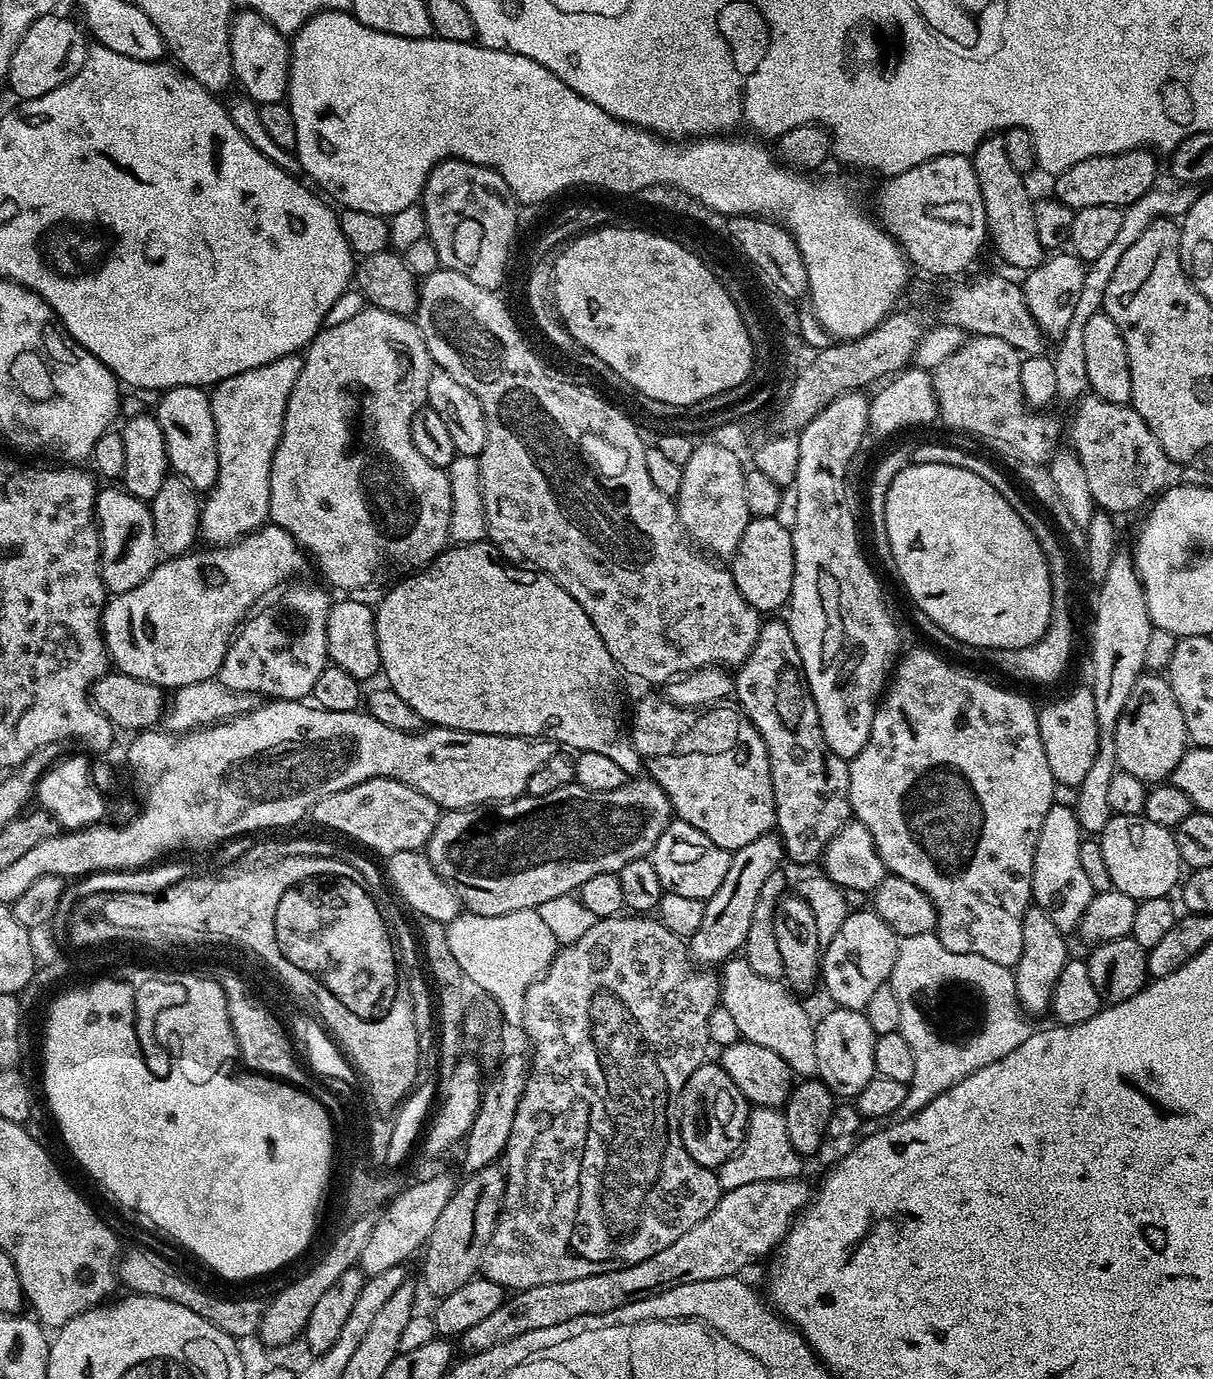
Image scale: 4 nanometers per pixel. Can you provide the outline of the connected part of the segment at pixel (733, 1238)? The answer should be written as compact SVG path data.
M803 1179L771 1180L770 1182L749 1182L746 1186L727 1189L720 1201L695 1226L690 1226L682 1238L670 1242L666 1250L658 1250L658 1254L650 1254L650 1258L642 1258L634 1266L626 1266L618 1270L610 1270L602 1274L590 1274L590 1278L570 1278L570 1282L546 1282L546 1286L530 1286L505 1295L502 1306L494 1310L482 1322L470 1326L458 1338L461 1353L485 1352L502 1342L510 1342L510 1338L518 1338L518 1334L530 1334L530 1330L546 1330L546 1326L558 1326L558 1322L570 1322L570 1318L582 1318L594 1314L606 1314L610 1310L618 1310L635 1300L654 1296L666 1288L693 1284L694 1282L710 1282L714 1278L726 1278L743 1273L747 1264L760 1260L775 1249L784 1233L792 1227L792 1221L810 1199L810 1188L803 1184Z

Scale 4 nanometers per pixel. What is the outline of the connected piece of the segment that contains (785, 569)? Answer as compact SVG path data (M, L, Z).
M758 516L749 519L746 530L742 534L742 542L738 542L738 550L730 558L730 571L734 578L734 586L738 586L738 594L746 598L746 602L761 614L776 614L787 605L792 596L794 582L794 546L792 530L776 516Z

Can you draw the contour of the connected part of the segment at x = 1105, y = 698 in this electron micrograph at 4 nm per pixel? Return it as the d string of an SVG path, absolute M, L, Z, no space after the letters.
M1124 550L1117 551L1116 557L1110 562L1110 570L1106 570L1106 578L1100 585L1096 596L1096 621L1092 624L1092 681L1090 687L1094 694L1094 714L1098 718L1098 754L1094 758L1086 778L1082 778L1079 788L1075 789L1074 807L1081 829L1088 834L1098 834L1113 816L1110 806L1110 778L1118 771L1116 763L1116 727L1118 718L1126 706L1126 698L1130 698L1130 690L1134 682L1145 671L1146 645L1150 642L1152 619L1146 610L1144 587L1140 584L1140 576L1136 572L1136 561Z

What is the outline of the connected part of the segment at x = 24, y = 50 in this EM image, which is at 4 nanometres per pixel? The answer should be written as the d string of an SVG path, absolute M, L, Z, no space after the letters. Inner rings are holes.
M61 14L38 18L26 30L22 42L18 42L18 50L14 50L14 58L10 58L10 66L6 73L12 92L20 100L33 100L42 94L50 94L62 82L74 78L78 70L82 70L82 62L86 62L86 54L90 47L89 37L79 23L67 20Z

